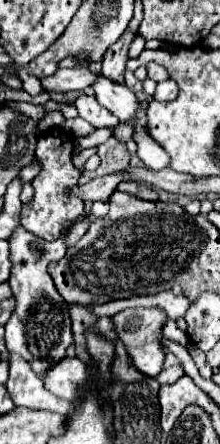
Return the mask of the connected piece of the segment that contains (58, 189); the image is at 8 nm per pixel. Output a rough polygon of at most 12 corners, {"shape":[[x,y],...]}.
{"shape":[[66,135],[38,139],[42,171],[22,227],[44,241],[60,237],[62,221],[84,203],[68,195],[80,171]]}

